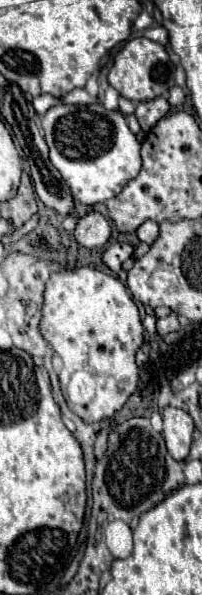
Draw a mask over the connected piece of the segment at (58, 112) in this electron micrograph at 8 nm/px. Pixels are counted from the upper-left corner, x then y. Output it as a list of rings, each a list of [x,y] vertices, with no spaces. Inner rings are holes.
[[[101,103],[93,105],[55,105],[51,107],[43,119],[45,129],[45,141],[49,145],[49,159],[63,175],[65,183],[71,187],[73,197],[83,205],[95,205],[105,203],[119,195],[129,183],[129,179],[135,179],[141,171],[141,141],[137,135],[129,129],[127,119],[121,111],[109,111]]]

